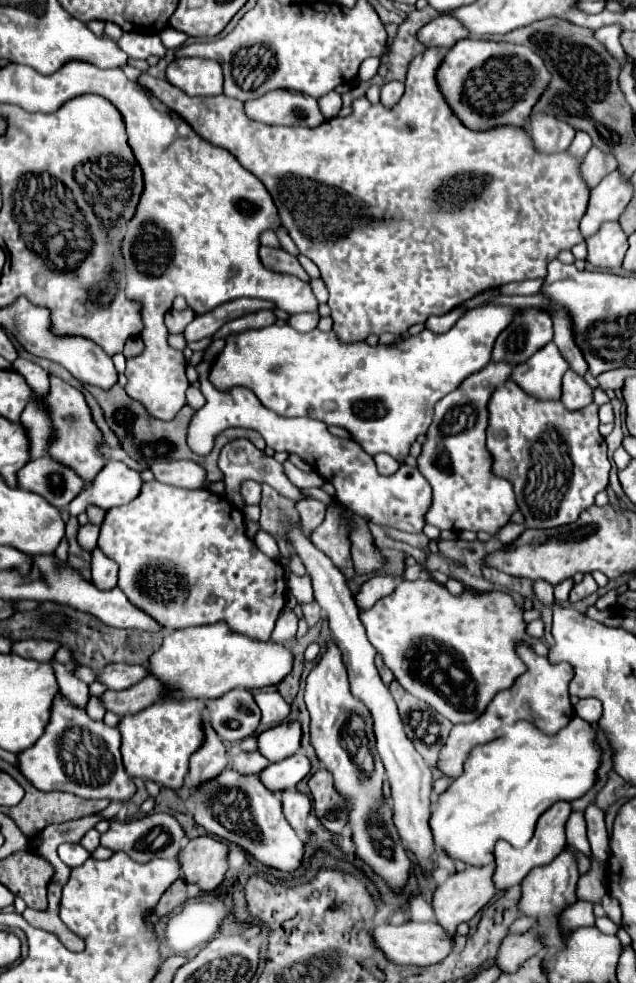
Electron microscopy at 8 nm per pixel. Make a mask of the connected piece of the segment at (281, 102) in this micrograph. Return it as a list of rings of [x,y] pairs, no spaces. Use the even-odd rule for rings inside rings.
[[[271,91],[263,97],[243,103],[245,115],[265,125],[285,127],[317,127],[325,121],[317,99],[293,91]]]

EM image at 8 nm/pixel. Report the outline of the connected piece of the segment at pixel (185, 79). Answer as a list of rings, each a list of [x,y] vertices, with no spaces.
[[[183,57],[167,67],[167,81],[187,95],[217,95],[223,91],[223,71],[213,59]]]

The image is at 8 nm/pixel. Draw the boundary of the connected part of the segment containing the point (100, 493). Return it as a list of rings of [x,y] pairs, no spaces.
[[[109,461],[99,475],[95,477],[93,485],[85,491],[81,491],[71,503],[69,503],[69,515],[79,515],[85,511],[89,503],[111,509],[119,507],[117,503],[129,503],[141,493],[141,475],[139,471],[127,467],[123,461]]]

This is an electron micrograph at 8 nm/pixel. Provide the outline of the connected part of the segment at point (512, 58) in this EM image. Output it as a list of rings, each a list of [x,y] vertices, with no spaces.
[[[481,39],[457,41],[437,69],[439,91],[449,103],[455,117],[473,131],[487,131],[493,127],[521,127],[525,125],[533,103],[549,83],[545,63],[529,47],[511,43],[493,43]]]

